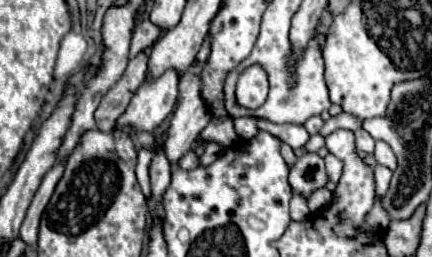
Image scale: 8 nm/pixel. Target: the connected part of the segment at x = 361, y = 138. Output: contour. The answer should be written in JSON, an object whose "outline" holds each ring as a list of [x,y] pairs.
{"outline":[[[363,128],[355,130],[355,144],[357,144],[357,148],[359,148],[361,152],[367,152],[367,154],[371,154],[373,148],[375,148],[375,140],[373,140]]]}

